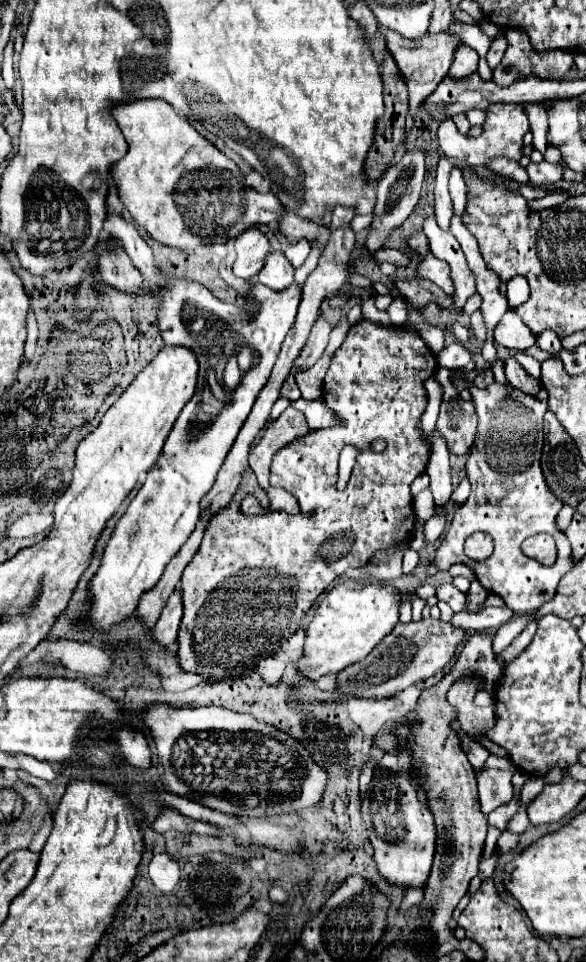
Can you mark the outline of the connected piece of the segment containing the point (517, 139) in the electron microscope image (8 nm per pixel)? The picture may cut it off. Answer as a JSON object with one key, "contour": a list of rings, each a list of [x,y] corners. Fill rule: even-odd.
{"contour":[[[496,104],[488,108],[488,118],[484,122],[484,132],[477,137],[461,135],[451,118],[444,120],[437,130],[437,139],[442,152],[458,162],[464,162],[468,166],[482,166],[488,158],[506,156],[519,161],[523,156],[523,137],[530,130],[528,118],[524,114],[524,108],[520,104]],[[462,140],[462,142],[456,142]]]}

